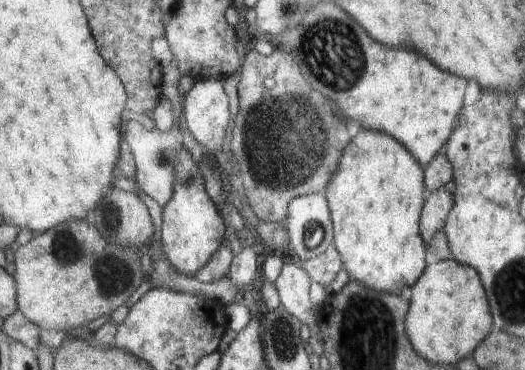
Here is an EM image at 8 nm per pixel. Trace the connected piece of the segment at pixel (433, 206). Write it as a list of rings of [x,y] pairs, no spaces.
[[[445,187],[430,192],[422,213],[422,236],[427,244],[438,231],[444,229],[448,213],[453,206],[454,199]]]

